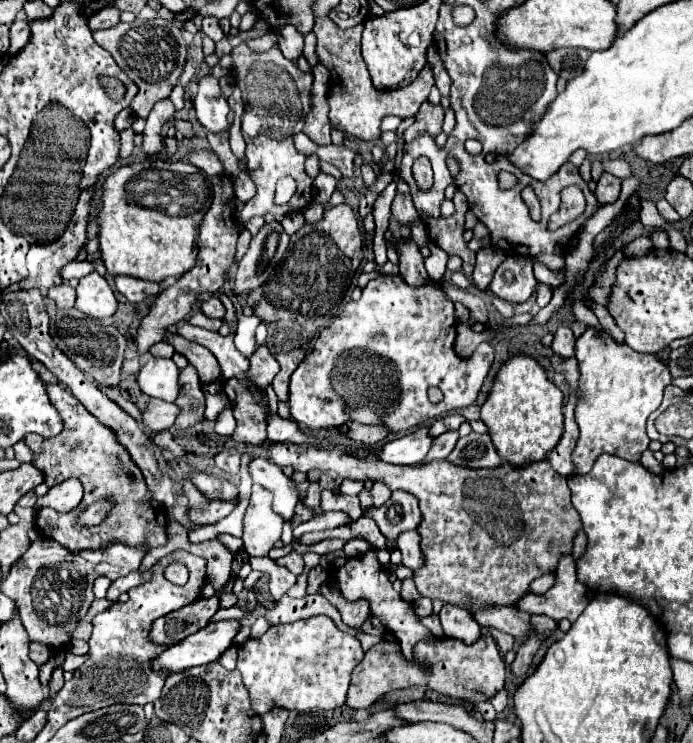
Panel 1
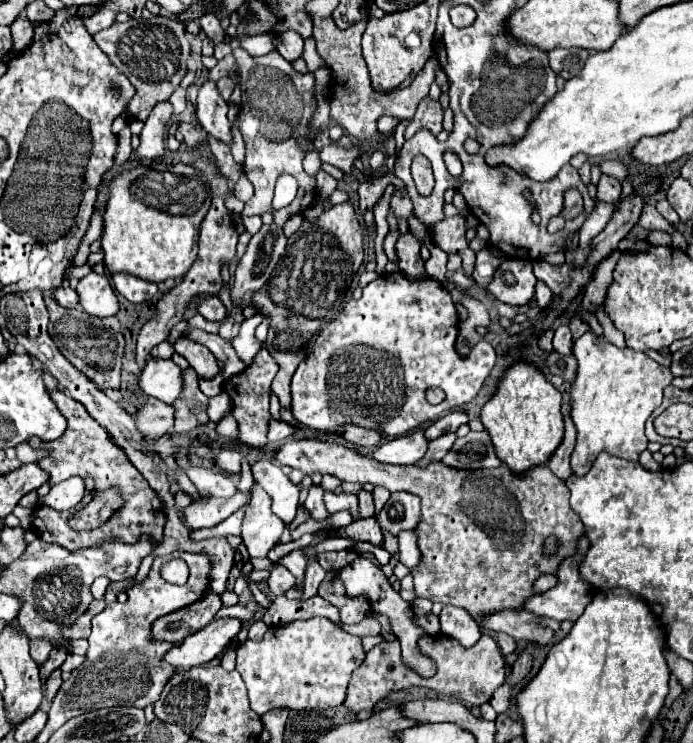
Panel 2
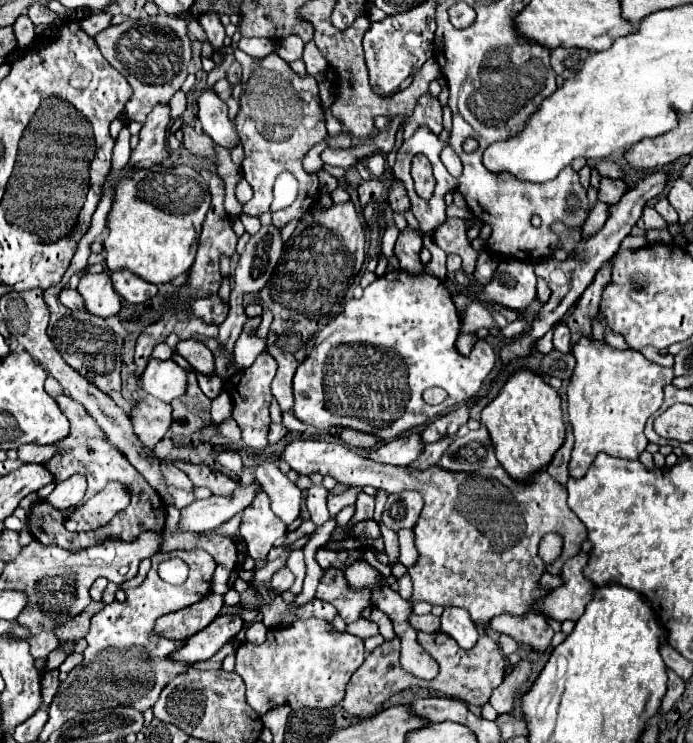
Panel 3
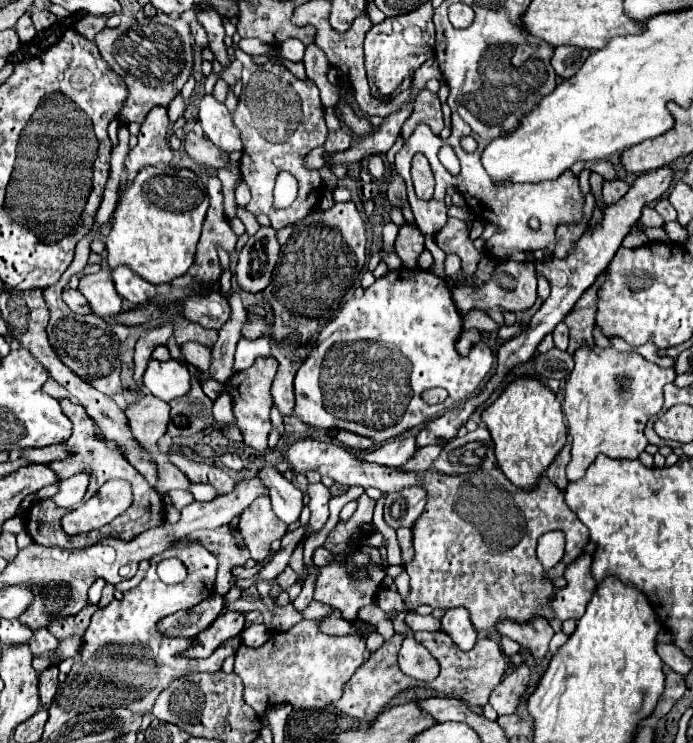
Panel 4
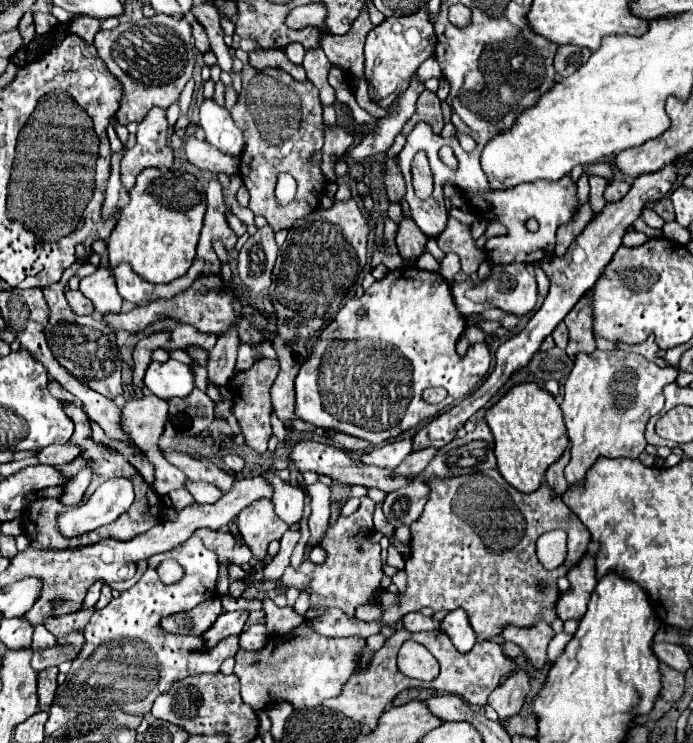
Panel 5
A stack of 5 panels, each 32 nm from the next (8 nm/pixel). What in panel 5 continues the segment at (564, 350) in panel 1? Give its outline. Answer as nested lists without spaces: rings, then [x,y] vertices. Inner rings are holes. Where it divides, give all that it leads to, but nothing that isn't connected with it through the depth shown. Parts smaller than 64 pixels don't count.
[[[560,322],[556,326],[556,330],[552,332],[552,338],[554,338],[554,342],[556,342],[558,348],[566,348],[566,344],[568,344],[568,328],[566,328],[564,322]]]

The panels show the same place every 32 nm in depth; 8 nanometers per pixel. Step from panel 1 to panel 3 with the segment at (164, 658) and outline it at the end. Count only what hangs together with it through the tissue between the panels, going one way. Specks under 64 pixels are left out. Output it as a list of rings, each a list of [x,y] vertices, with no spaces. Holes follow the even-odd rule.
[[[234,614],[218,616],[206,630],[188,638],[186,646],[174,652],[172,658],[186,664],[208,660],[214,652],[218,652],[218,648],[222,648],[222,644],[232,640],[242,628],[244,628],[244,620],[240,616]]]

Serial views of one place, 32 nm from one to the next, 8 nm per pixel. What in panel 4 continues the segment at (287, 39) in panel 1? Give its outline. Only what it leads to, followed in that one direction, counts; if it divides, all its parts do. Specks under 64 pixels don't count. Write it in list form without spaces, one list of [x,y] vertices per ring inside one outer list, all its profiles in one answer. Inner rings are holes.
[[[286,40],[286,44],[282,44],[282,48],[278,50],[286,60],[292,62],[302,62],[304,58],[304,44],[298,44],[298,40]]]

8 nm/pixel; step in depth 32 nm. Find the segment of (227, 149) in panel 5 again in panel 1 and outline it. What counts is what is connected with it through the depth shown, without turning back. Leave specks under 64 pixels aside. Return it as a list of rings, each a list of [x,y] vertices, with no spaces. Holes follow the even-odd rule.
[[[206,76],[198,84],[198,94],[194,100],[194,110],[198,122],[214,134],[226,132],[228,130],[228,120],[226,114],[230,112],[230,106],[226,98],[220,92],[218,80],[214,76]]]

